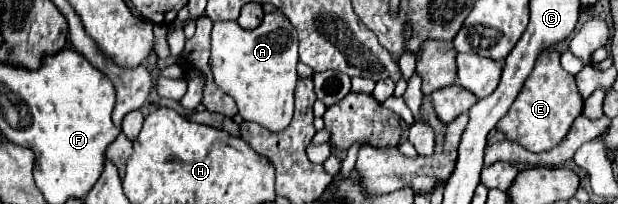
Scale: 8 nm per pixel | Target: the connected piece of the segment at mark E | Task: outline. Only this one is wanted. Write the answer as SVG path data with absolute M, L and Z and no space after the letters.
M550 47L538 55L532 73L524 81L524 87L514 99L508 113L498 121L496 131L504 133L508 141L518 143L532 153L550 151L562 143L574 119L582 115L582 107L584 107L584 99L578 93L574 75L562 69L560 51Z

